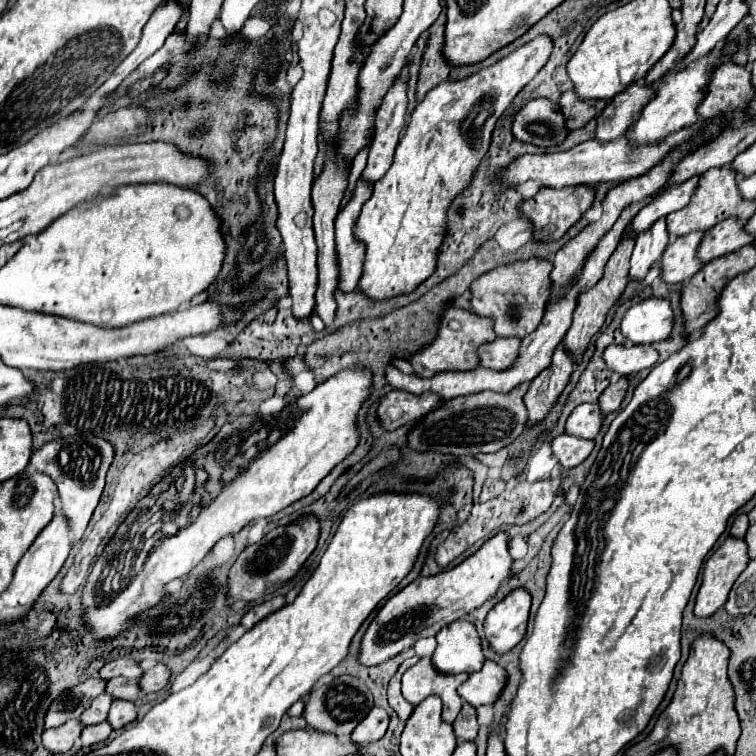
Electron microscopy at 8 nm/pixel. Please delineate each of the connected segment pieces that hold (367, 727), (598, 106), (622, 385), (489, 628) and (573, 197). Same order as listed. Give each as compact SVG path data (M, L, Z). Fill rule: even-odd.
M372 708L370 714L354 728L352 740L358 744L370 744L384 736L388 728L388 714L382 708Z
M568 90L560 98L560 106L566 116L566 126L570 130L578 130L578 128L586 126L592 118L596 118L606 108L606 100L578 98L574 90Z
M626 376L618 378L618 382L612 382L612 384L602 392L602 396L600 396L600 400L598 400L602 412L604 412L604 414L616 412L616 410L620 408L620 404L622 404L624 396L626 396L626 390L628 390L628 378L626 378Z
M516 588L488 612L484 632L496 652L508 652L524 638L530 602L530 592L526 588Z
M580 184L580 186L570 186L570 188L540 188L536 196L524 200L522 204L522 214L534 224L534 240L538 242L552 242L552 240L560 240L564 236L564 232L576 224L582 214L592 206L596 196L596 190L592 186Z

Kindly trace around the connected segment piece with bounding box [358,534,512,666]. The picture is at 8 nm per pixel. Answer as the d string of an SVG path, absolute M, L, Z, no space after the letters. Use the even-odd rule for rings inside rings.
M496 534L494 538L484 542L484 546L476 554L466 558L456 568L450 568L430 578L418 576L404 590L388 598L388 602L378 610L376 618L372 620L372 624L368 626L362 638L358 662L362 666L378 666L394 658L402 650L414 646L418 638L436 636L440 628L464 618L470 610L482 606L488 598L492 598L500 588L502 580L508 580L510 566L512 566L512 558L508 554L506 534Z

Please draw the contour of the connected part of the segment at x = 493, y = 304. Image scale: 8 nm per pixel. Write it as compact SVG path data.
M538 258L494 268L472 282L470 288L472 308L476 314L494 320L494 330L498 336L524 338L536 330L536 326L542 320L544 306L550 300L550 288L552 288L550 272L552 272L552 262Z

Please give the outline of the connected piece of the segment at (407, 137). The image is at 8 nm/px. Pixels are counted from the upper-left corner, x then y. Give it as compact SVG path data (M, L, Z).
M540 36L528 42L526 46L518 48L498 64L484 68L466 80L444 82L436 86L436 90L430 90L426 98L416 106L410 124L396 148L390 170L384 174L380 182L376 182L370 200L362 206L362 212L356 218L354 238L366 246L364 268L356 288L360 294L372 300L386 300L400 294L410 294L434 274L436 258L444 242L444 236L448 232L448 208L452 200L470 186L476 168L488 154L490 138L498 118L512 104L514 96L548 62L550 52L552 52L552 40Z

